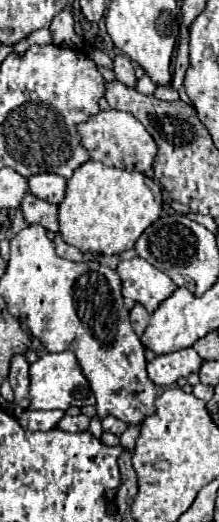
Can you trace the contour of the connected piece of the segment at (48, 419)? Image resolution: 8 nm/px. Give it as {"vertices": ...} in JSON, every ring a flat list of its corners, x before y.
{"vertices":[[26,409,20,417,18,423,24,431,50,431,56,427,56,423,64,417,64,411,34,411]]}

